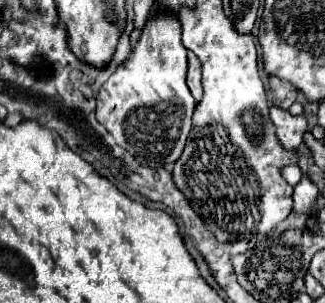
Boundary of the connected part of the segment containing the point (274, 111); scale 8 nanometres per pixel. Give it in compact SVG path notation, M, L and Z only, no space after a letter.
M271 106L271 120L277 126L277 138L283 148L293 150L303 142L303 134L307 132L307 118L303 114L293 116L289 110Z

